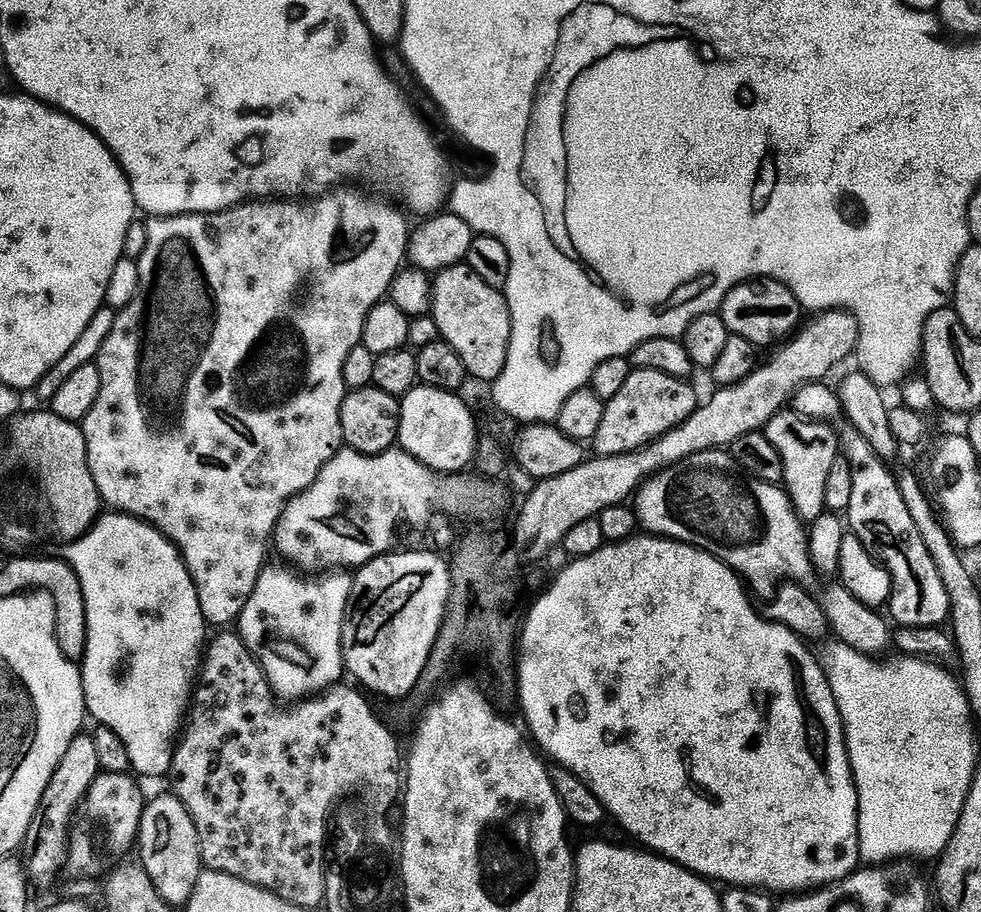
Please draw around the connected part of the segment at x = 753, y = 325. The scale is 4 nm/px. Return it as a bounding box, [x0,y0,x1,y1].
[722,278,802,346]

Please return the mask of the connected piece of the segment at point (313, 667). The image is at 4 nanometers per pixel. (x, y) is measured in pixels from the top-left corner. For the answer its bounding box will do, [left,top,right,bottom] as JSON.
[239,567,353,698]

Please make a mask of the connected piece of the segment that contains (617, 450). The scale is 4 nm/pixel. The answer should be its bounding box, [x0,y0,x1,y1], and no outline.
[594,369,698,456]

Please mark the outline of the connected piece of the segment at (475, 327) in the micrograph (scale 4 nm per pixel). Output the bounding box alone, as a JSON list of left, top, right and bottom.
[430,263,512,381]

